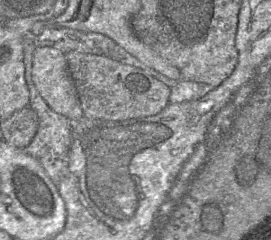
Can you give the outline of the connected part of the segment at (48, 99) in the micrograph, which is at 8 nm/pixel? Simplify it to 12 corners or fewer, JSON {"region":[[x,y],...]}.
{"region":[[33,53],[32,81],[69,121],[83,116],[66,54]]}

